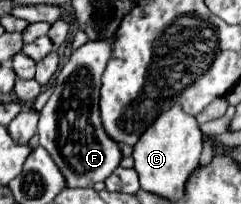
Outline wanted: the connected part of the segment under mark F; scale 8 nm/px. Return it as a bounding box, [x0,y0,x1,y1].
[39,36,121,188]

